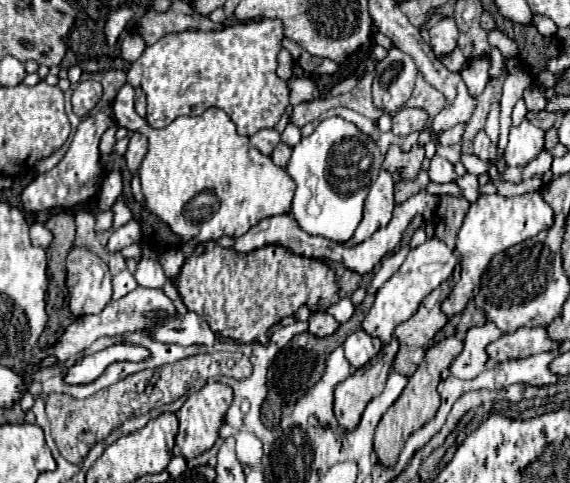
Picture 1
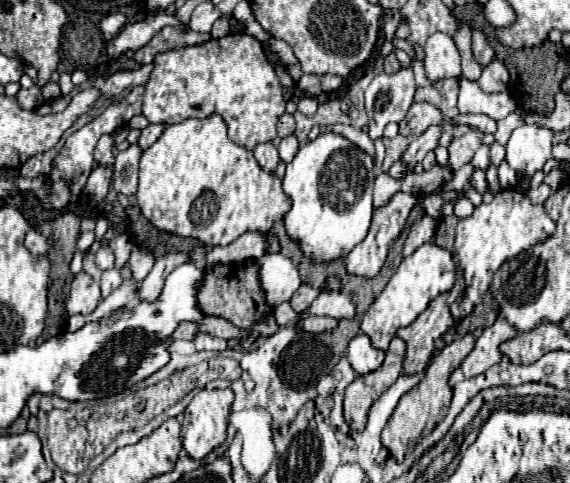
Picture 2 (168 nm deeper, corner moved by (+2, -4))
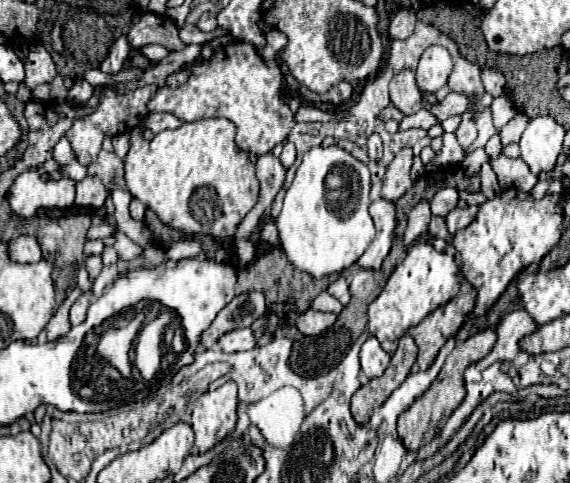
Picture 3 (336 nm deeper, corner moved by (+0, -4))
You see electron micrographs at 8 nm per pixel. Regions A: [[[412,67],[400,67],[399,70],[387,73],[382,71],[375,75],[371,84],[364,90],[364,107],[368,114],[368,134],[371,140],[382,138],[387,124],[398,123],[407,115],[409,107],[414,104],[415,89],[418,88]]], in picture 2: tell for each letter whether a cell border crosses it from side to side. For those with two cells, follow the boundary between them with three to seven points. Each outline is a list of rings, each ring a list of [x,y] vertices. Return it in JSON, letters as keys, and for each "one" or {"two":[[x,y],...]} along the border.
{"A":"one"}

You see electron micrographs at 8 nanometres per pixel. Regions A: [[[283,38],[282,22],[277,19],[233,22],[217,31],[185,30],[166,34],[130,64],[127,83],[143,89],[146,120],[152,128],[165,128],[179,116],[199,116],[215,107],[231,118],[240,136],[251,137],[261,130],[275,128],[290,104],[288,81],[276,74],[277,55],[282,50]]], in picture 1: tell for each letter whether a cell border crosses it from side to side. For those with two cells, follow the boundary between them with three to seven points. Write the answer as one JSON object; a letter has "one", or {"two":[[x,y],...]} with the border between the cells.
{"A":"one"}

